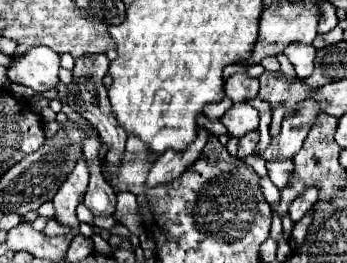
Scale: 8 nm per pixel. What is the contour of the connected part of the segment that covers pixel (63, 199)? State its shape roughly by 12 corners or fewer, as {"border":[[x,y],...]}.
{"border":[[80,154],[52,200],[56,222],[78,228],[76,206],[90,178]]}

